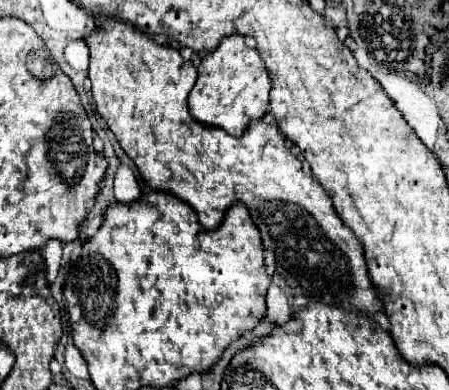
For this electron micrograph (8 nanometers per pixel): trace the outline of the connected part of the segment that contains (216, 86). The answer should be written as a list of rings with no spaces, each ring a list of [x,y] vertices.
[[[233,34],[223,38],[219,48],[201,60],[197,72],[197,84],[189,94],[189,110],[195,120],[201,120],[201,124],[221,128],[231,136],[241,136],[251,120],[259,120],[267,114],[271,78],[265,62],[255,48],[245,44],[243,36]]]

